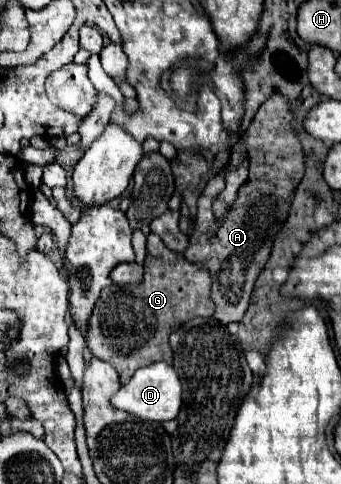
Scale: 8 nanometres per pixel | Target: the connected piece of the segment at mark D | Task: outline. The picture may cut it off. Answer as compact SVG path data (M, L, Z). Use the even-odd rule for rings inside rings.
M154 363L148 367L142 367L134 373L134 377L126 383L122 383L120 391L114 395L112 405L116 405L122 411L128 411L144 421L170 421L176 419L182 407L182 381L176 373L176 369L168 363Z

